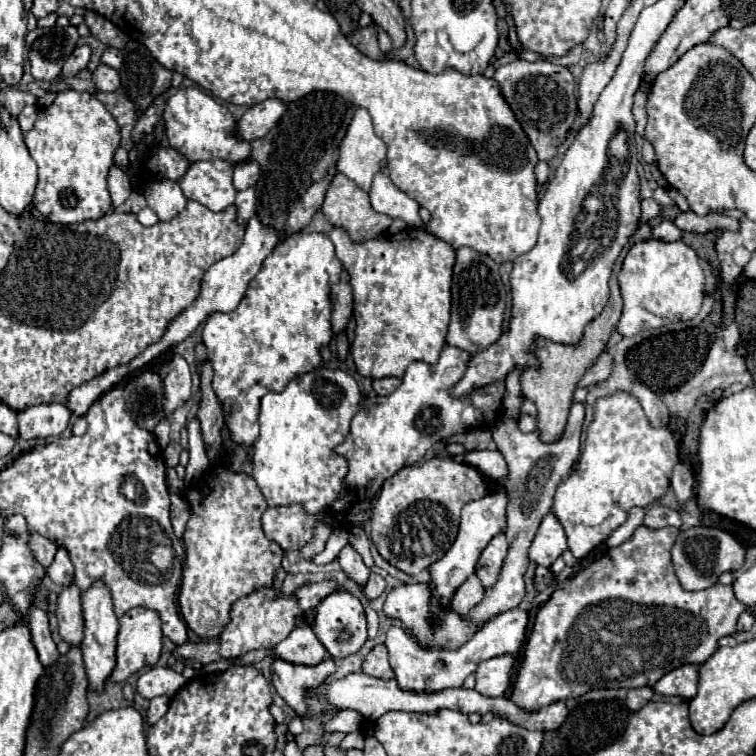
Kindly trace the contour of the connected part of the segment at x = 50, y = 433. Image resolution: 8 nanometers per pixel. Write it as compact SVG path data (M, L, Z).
M60 403L28 407L18 413L18 429L22 439L58 437L68 427L70 409Z

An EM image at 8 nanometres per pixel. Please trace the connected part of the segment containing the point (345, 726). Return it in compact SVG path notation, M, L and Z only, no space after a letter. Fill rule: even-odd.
M342 709L338 711L326 725L326 733L334 733L334 731L342 731L342 733L352 733L352 731L360 731L362 725L362 715L358 715L358 711L350 711L350 709Z

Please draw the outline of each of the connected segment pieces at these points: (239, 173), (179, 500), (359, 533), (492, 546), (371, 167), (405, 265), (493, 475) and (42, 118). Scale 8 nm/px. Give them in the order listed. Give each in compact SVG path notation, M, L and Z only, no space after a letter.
M254 159L240 161L234 167L234 187L236 191L244 191L248 187L254 187L260 179L260 165Z
M176 493L170 495L170 501L172 501L172 505L170 505L172 527L174 527L174 533L176 533L178 537L182 537L182 533L184 533L184 529L186 529L186 523L188 523L188 519L190 519L190 505L188 505L188 501L184 499L184 495L176 495Z
M352 527L350 529L350 545L360 553L364 563L372 569L374 561L372 561L372 555L370 555L370 541L368 541L366 533L362 531L362 527Z
M504 533L496 535L488 543L488 547L482 551L480 561L476 565L476 575L486 589L490 589L496 583L496 579L500 575L500 569L502 569L502 563L506 559L506 551L508 551L508 543L506 543Z
M356 109L354 119L340 143L336 169L348 175L360 189L370 191L372 177L386 165L386 143L376 137L366 109Z
M332 227L328 233L336 247L336 257L350 275L350 287L354 293L354 319L356 339L352 343L352 357L358 373L370 379L402 377L406 367L414 361L436 363L440 351L446 345L445 337L450 321L450 279L454 265L454 249L424 229L404 229L398 235L378 237L370 241L352 241L340 227Z
M468 451L464 455L456 455L456 461L464 461L480 471L484 471L484 475L488 475L494 481L500 481L506 477L506 461L502 459L502 455L498 451Z
M72 89L58 93L56 101L38 113L34 127L24 135L24 143L38 165L34 207L44 217L52 223L68 225L100 219L112 209L106 175L114 165L120 129L114 117L92 93Z

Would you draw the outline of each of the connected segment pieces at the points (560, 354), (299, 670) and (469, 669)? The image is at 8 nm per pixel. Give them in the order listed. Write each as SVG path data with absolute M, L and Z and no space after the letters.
M630 239L622 249L618 263L616 263L612 277L610 277L610 303L606 305L606 311L602 311L602 315L598 315L598 319L594 319L594 323L586 325L586 335L582 337L582 343L578 343L578 347L566 347L566 345L560 345L560 343L546 343L546 339L538 339L536 355L540 359L540 369L526 369L520 375L522 395L526 399L530 399L538 409L538 417L536 417L538 419L538 433L540 433L540 439L544 443L554 443L562 437L562 433L566 429L568 413L570 413L570 407L572 407L572 401L574 401L574 389L576 389L578 381L582 379L582 375L596 363L600 353L606 349L606 343L608 343L616 323L620 321L622 295L620 295L616 275L620 271L620 265L622 265L629 248Z
M324 659L314 667L294 667L292 663L288 665L282 661L274 661L272 685L276 693L296 711L298 717L306 717L308 715L306 691L318 687L318 683L324 683L334 671L336 665L332 659Z
M510 609L506 613L500 613L498 617L490 619L480 631L476 631L474 637L470 637L462 647L458 649L422 649L416 641L412 641L400 627L392 627L386 633L386 649L390 657L390 667L394 671L394 679L400 689L414 691L414 693L436 693L444 689L456 689L462 687L464 679L472 675L480 661L500 657L500 655L516 655L524 641L524 629L528 623L528 613L520 609Z

